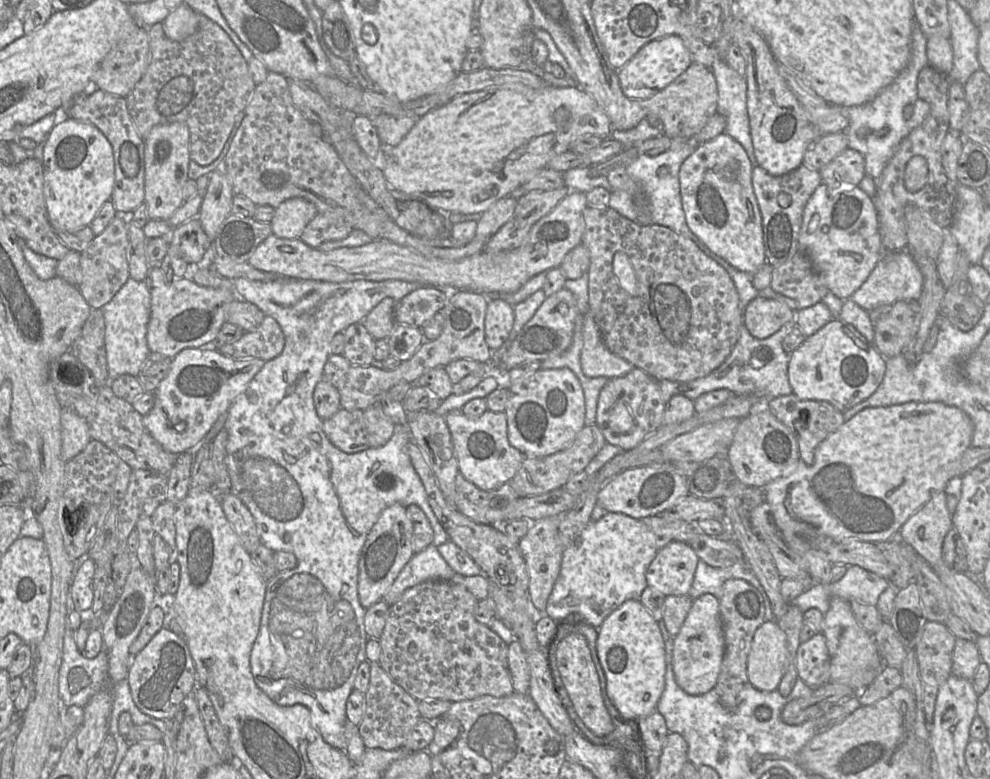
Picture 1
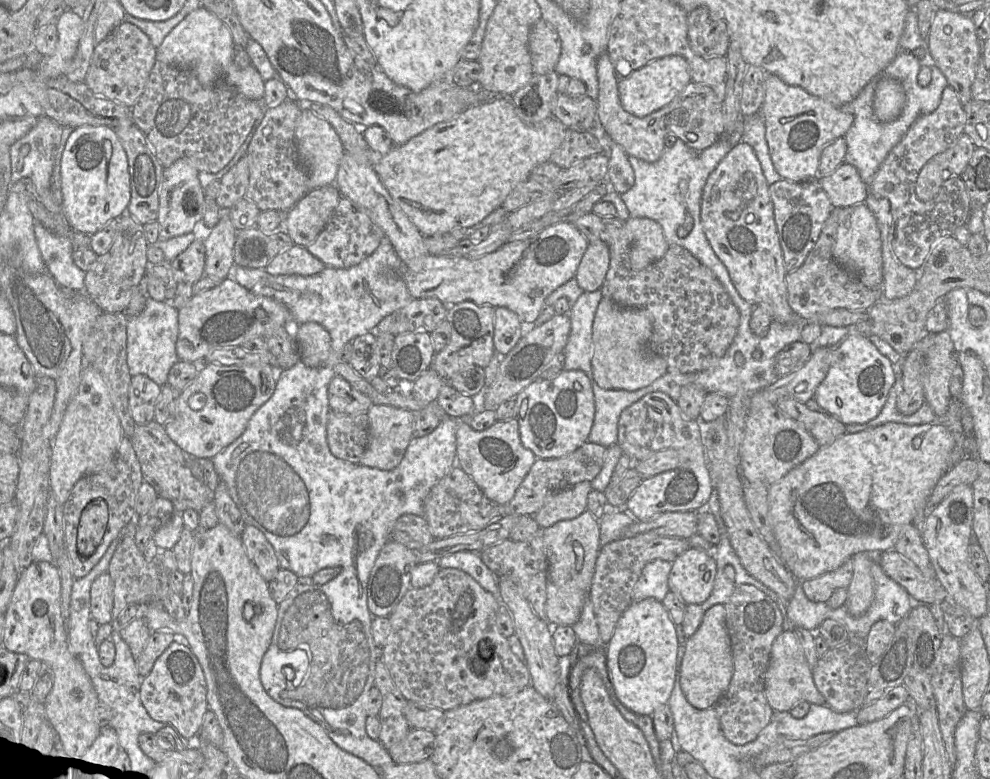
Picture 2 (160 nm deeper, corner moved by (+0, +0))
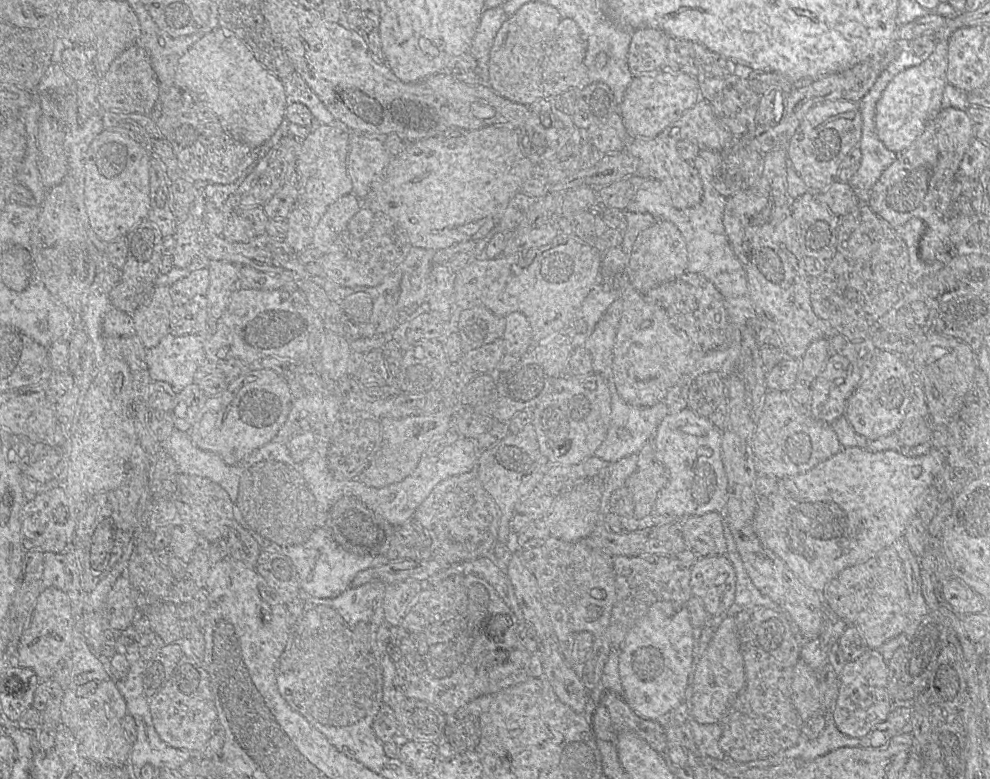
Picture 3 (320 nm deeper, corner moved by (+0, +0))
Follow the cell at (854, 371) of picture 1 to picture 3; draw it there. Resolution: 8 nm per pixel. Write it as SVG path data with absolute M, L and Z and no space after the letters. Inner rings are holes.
M875 348L873 369L868 378L860 381L846 402L844 417L856 433L867 440L876 440L896 434L900 428L912 397L912 381L906 366L889 351Z

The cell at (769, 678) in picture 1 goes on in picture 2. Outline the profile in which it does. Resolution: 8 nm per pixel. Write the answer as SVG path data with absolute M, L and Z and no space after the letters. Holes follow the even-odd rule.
M785 629L772 644L770 661L765 675L765 695L772 709L779 712L790 712L801 702L826 705L825 698L814 683L812 667L809 666L801 644L792 629Z

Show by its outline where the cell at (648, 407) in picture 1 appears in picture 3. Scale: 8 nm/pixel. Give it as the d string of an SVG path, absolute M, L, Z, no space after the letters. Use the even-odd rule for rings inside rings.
M689 407L670 414L659 424L650 441L655 452L655 461L664 465L669 471L668 482L655 502L656 515L682 519L724 510L727 501L727 476L721 458L721 432L708 418L699 416Z

